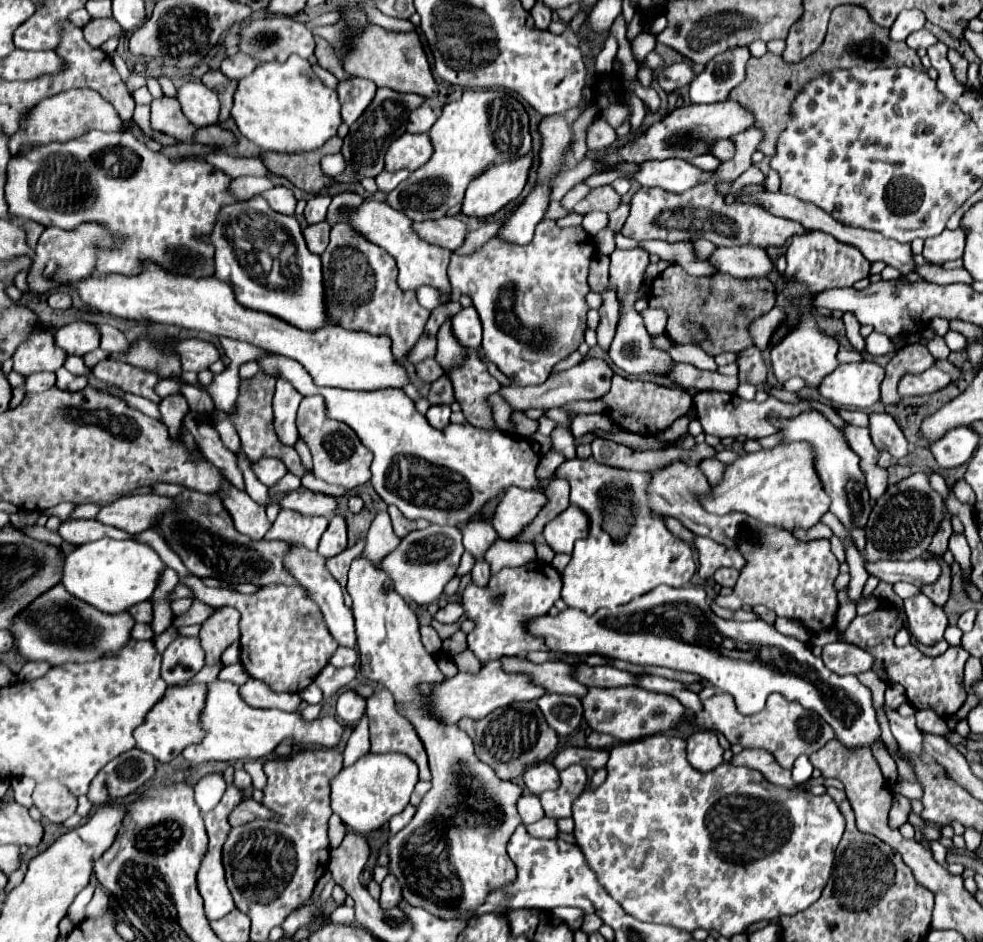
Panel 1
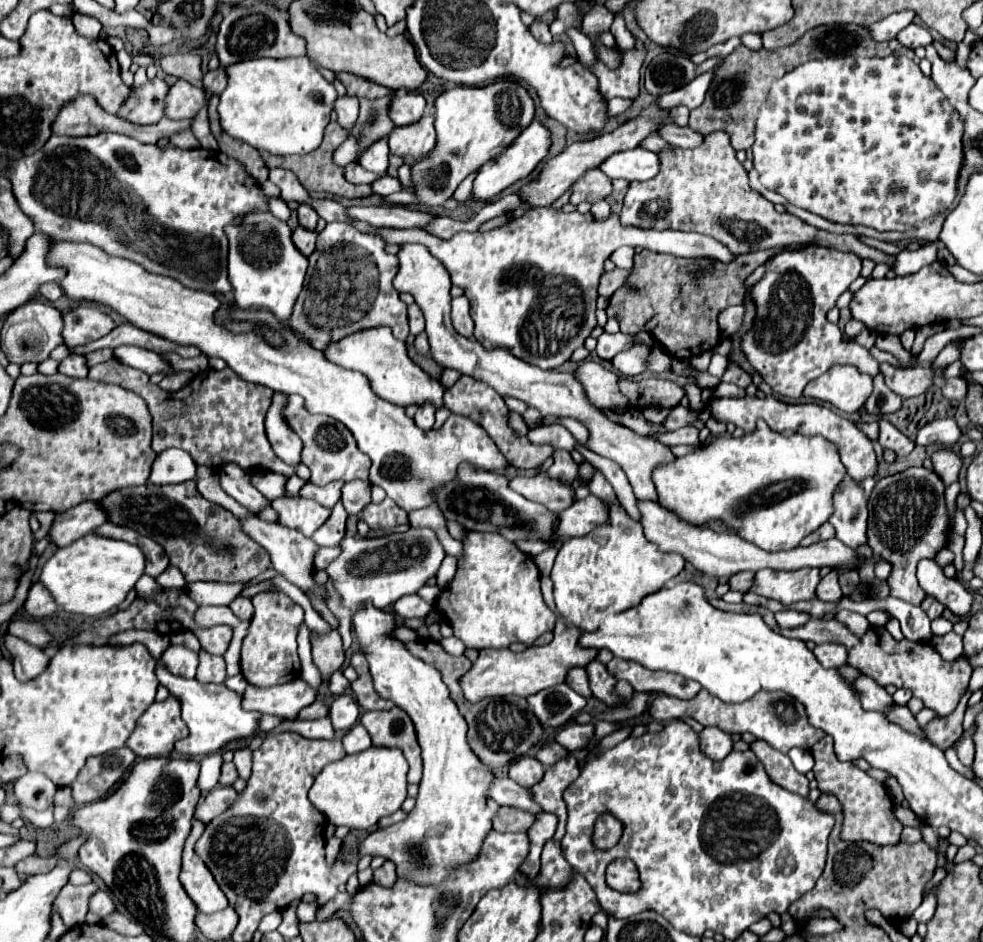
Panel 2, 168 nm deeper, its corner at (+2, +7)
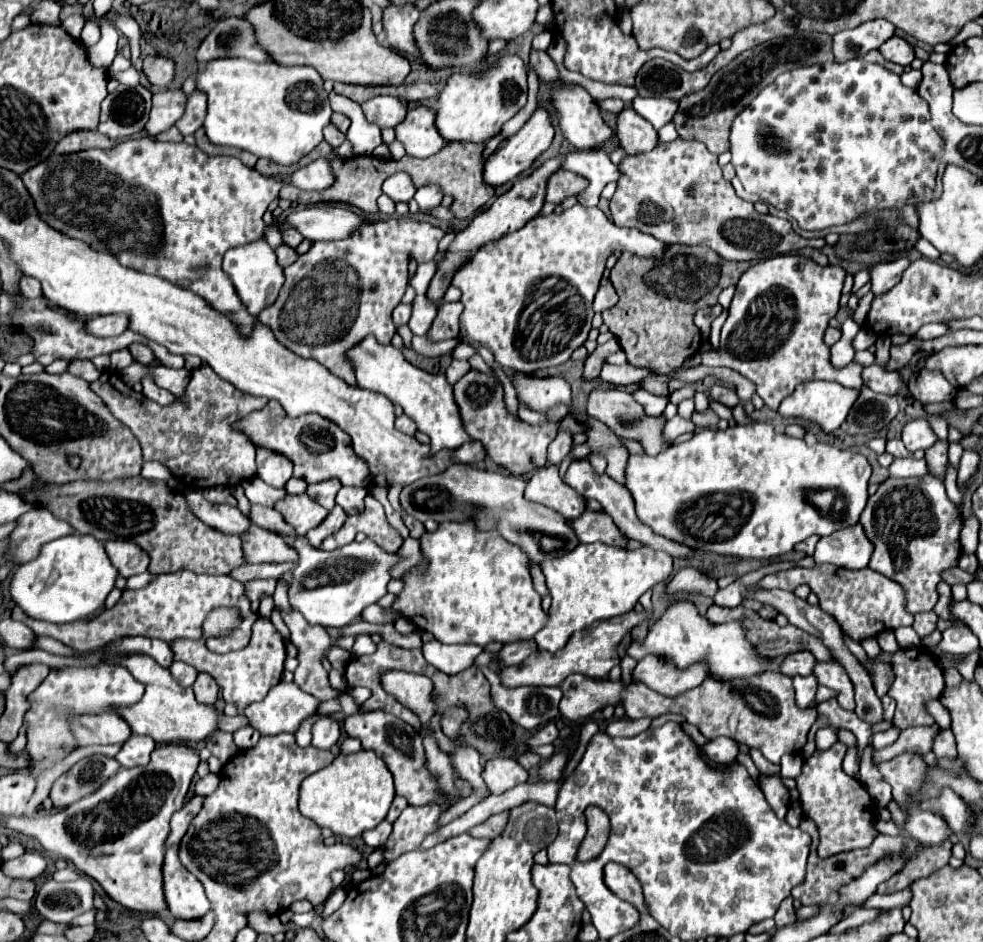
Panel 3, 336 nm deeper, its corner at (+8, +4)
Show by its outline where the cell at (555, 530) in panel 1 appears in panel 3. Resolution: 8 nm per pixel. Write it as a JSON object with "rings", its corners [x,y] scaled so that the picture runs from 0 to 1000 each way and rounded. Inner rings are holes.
{"rings":[[[595,542],[589,551],[581,553],[581,562],[585,562],[587,570],[591,576],[617,576],[624,581],[638,583],[638,570],[630,564],[630,559],[617,549],[617,545],[605,545],[605,542]]]}

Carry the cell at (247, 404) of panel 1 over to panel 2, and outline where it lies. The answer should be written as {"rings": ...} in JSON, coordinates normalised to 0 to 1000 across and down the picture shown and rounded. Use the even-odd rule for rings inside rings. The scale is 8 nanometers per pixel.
{"rings":[[[113,380],[109,384],[93,389],[91,391],[91,401],[101,403],[101,406],[109,406],[109,408],[125,410],[125,412],[141,418],[150,427],[152,437],[156,442],[156,471],[154,473],[156,473],[156,478],[160,482],[170,478],[170,476],[174,476],[174,473],[180,473],[180,476],[190,478],[200,493],[209,493],[209,495],[215,495],[219,499],[227,490],[241,490],[247,499],[266,497],[266,499],[276,499],[276,501],[284,501],[284,503],[290,503],[290,505],[298,505],[300,503],[298,495],[286,490],[278,482],[278,476],[274,473],[274,467],[272,467],[272,461],[270,461],[268,446],[270,446],[272,433],[276,429],[278,414],[274,414],[272,410],[261,410],[257,406],[245,403],[233,391],[229,391],[229,393],[209,393],[209,395],[200,397],[186,414],[176,416],[176,418],[164,414],[158,408],[154,408],[152,406],[152,397],[143,397],[143,393],[135,393],[133,389],[127,389],[119,380]]]}

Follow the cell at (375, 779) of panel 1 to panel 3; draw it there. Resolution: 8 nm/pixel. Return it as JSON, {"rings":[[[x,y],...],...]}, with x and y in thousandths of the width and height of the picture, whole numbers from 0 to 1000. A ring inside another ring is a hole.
{"rings":[[[367,795],[357,801],[343,801],[337,812],[314,823],[306,833],[304,861],[325,878],[337,880],[339,886],[363,889],[392,869],[400,846],[400,825],[392,808],[381,799]]]}

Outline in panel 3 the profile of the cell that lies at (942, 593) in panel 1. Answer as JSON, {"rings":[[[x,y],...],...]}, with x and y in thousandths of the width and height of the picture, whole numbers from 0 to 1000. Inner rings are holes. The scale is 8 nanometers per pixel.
{"rings":[[[951,649],[933,651],[933,653],[931,653],[931,659],[929,659],[927,666],[933,670],[935,676],[943,676],[943,674],[947,674],[947,672],[951,670],[951,666],[953,666],[953,653],[951,653]]]}

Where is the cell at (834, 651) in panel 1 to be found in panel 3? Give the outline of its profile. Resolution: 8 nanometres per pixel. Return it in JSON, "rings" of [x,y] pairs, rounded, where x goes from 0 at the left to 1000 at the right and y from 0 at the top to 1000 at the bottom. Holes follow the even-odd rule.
{"rings":[[[811,691],[811,693],[805,693],[797,700],[797,704],[792,706],[792,712],[801,714],[801,719],[825,717],[827,706],[829,706],[829,697],[823,691]]]}

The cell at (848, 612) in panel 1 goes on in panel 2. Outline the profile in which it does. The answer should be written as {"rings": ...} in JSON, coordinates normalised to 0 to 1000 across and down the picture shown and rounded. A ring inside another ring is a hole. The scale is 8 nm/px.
{"rings":[[[854,648],[854,650],[849,652],[849,658],[858,660],[870,675],[876,675],[876,673],[884,667],[884,660],[882,660],[880,654],[870,652],[870,650],[864,650],[864,648]]]}

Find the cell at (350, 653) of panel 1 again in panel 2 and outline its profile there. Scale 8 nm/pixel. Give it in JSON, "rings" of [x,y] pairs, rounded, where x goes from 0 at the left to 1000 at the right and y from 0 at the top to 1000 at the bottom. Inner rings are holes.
{"rings":[[[337,669],[331,675],[322,675],[316,677],[316,686],[318,686],[318,703],[322,705],[322,709],[329,715],[329,722],[335,722],[335,715],[339,711],[345,711],[349,701],[351,701],[351,692],[349,692],[349,682],[343,669]]]}

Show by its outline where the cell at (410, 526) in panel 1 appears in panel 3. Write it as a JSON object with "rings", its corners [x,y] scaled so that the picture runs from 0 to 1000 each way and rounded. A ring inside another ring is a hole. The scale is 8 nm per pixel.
{"rings":[[[373,525],[371,528],[371,540],[369,540],[369,545],[357,547],[351,553],[351,557],[345,564],[341,564],[339,568],[335,568],[322,583],[337,585],[341,581],[349,581],[349,579],[357,576],[363,566],[373,566],[373,570],[377,574],[381,574],[394,587],[398,587],[398,585],[404,587],[406,581],[408,581],[408,576],[410,576],[406,564],[402,564],[394,555],[390,536],[384,530],[379,530],[377,525]]]}

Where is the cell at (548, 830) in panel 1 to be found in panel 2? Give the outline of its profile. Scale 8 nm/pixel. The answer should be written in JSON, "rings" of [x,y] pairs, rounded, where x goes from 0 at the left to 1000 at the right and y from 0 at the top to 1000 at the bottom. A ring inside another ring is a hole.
{"rings":[[[512,856],[502,870],[502,879],[506,883],[536,883],[538,877],[542,875],[542,868],[544,866],[538,862],[530,862],[526,858]]]}

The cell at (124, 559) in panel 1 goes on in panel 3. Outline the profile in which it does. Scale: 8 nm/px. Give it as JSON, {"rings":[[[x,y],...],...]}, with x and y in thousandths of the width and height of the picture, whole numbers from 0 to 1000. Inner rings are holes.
{"rings":[[[68,568],[44,579],[34,596],[17,602],[9,630],[13,640],[34,657],[72,661],[76,657],[89,657],[105,646],[107,634],[115,625],[119,610],[103,574],[93,568]]]}

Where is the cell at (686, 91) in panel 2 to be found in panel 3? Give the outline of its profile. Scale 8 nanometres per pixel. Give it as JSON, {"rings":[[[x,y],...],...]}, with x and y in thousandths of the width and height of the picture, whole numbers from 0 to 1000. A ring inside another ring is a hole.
{"rings":[[[646,103],[644,105],[644,118],[656,124],[666,137],[672,137],[685,126],[689,111],[691,111],[689,107],[679,107],[674,103]]]}

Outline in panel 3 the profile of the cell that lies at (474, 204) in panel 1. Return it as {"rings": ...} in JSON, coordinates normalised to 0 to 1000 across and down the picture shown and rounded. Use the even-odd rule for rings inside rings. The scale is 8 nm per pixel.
{"rings":[[[546,114],[542,118],[542,122],[538,124],[538,128],[518,148],[514,148],[508,158],[495,169],[493,173],[493,192],[502,199],[508,199],[524,188],[528,188],[534,179],[538,179],[542,175],[542,171],[561,154],[563,150],[563,143],[565,143],[565,137],[563,137],[563,128],[561,128],[561,122],[556,120],[556,116],[550,116]]]}

